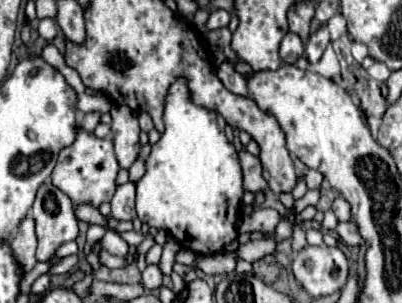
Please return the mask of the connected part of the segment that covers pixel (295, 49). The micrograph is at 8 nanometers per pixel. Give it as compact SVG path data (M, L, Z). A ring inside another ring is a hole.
M287 32L281 40L281 58L289 64L293 64L297 58L303 56L303 42L295 32Z

